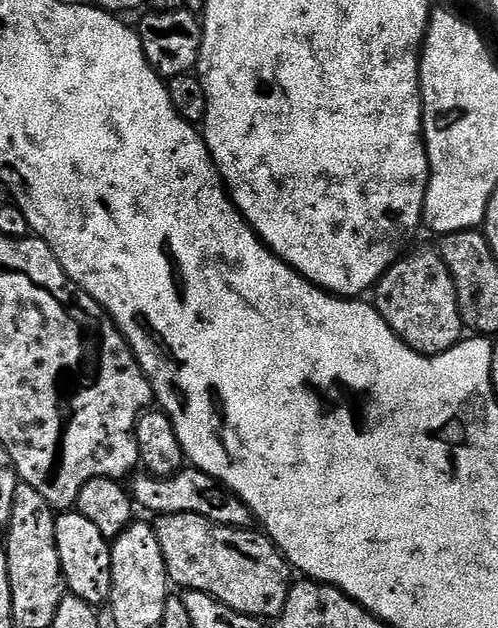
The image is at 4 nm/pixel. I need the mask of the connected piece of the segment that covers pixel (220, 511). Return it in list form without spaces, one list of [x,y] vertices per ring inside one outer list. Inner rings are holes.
[[[195,468],[181,469],[179,474],[170,478],[133,477],[130,485],[130,495],[133,503],[144,510],[153,510],[153,515],[161,514],[197,514],[214,524],[248,528],[253,525],[252,509],[242,501],[228,487],[221,484],[216,478],[203,474]]]

